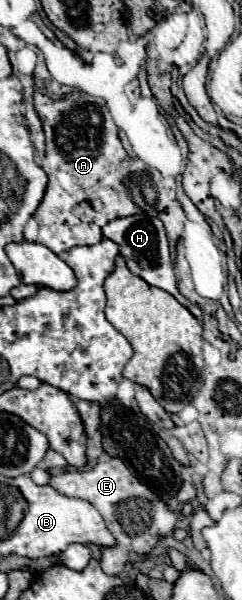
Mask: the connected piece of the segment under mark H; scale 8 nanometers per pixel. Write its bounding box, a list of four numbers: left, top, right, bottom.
[103,214,203,320]

